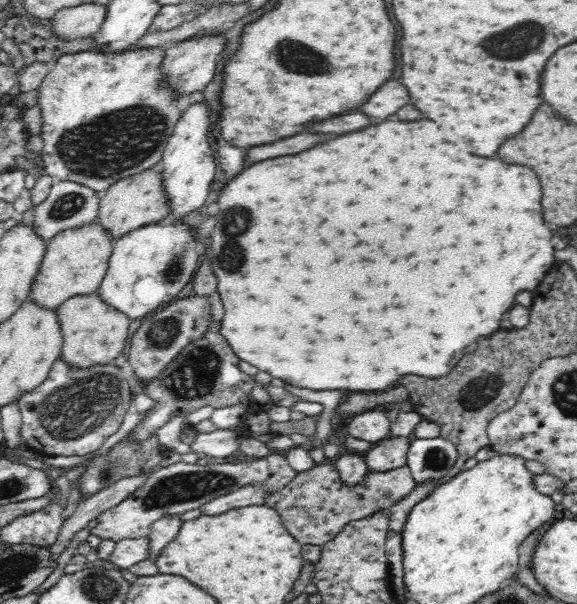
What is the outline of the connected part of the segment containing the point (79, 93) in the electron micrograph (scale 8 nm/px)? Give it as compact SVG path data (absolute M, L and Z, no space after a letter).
M159 46L119 53L91 49L65 54L53 61L51 71L38 87L38 103L43 114L43 173L56 181L76 181L100 192L119 180L159 166L170 135L184 112L177 104L180 95L168 86L162 70L165 54Z

